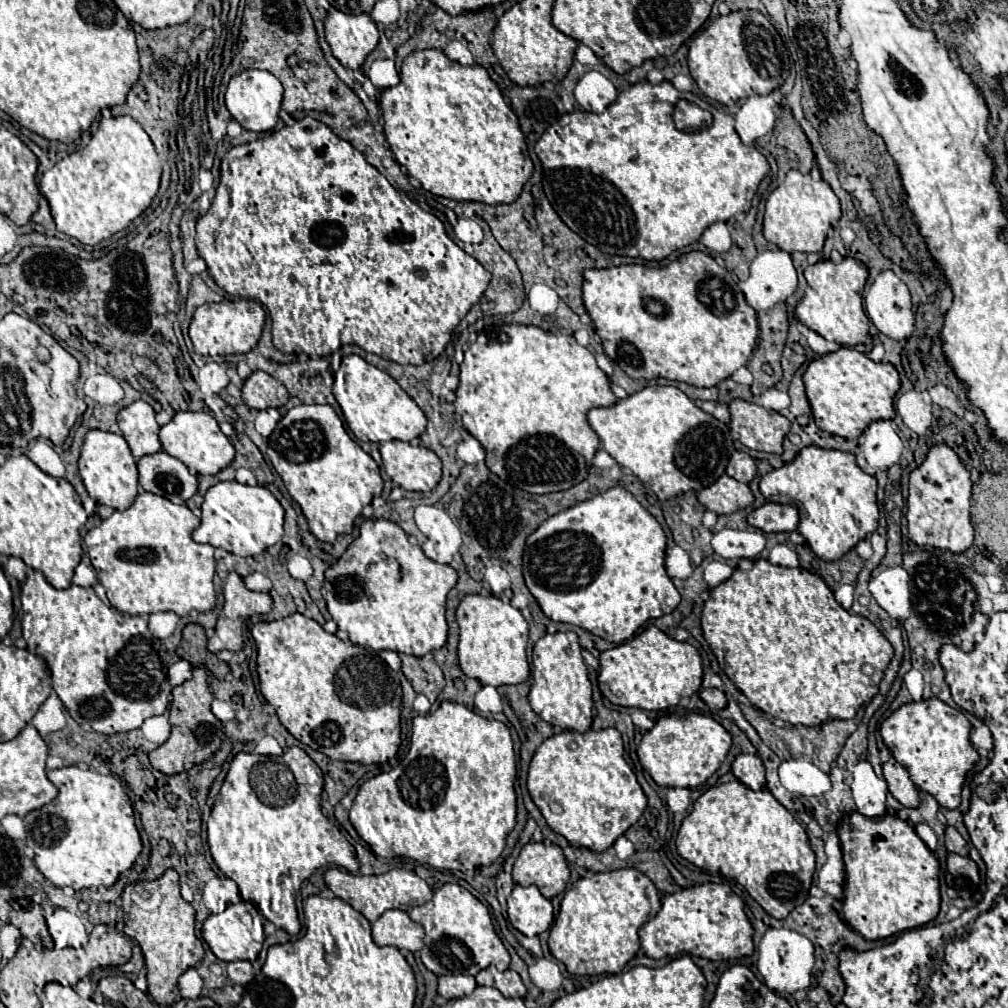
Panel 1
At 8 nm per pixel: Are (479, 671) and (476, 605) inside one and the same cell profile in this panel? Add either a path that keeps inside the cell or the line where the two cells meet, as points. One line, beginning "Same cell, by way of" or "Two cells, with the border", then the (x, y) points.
Same cell, by way of (481, 632)

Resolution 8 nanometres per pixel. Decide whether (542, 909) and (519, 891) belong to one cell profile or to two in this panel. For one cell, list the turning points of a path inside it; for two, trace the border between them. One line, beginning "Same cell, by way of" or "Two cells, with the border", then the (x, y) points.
Same cell, by way of (534, 916)

